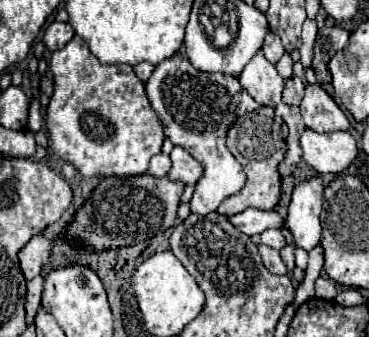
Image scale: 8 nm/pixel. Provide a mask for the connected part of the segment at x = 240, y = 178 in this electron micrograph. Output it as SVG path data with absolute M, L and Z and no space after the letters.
M174 54L154 68L152 76L146 80L146 96L172 144L188 150L204 168L202 178L196 182L190 210L202 216L214 212L222 200L240 192L246 182L242 166L226 148L226 134L240 114L254 112L254 98L234 76L224 72L202 72L180 54Z

